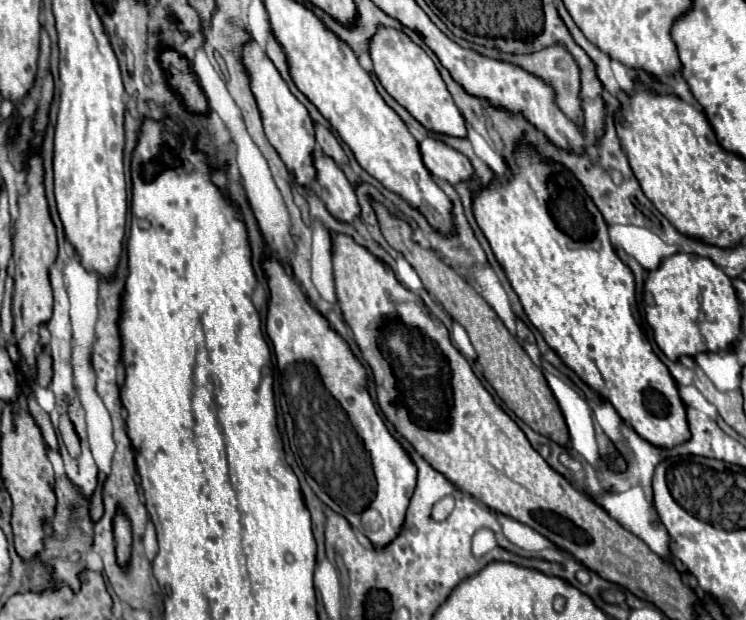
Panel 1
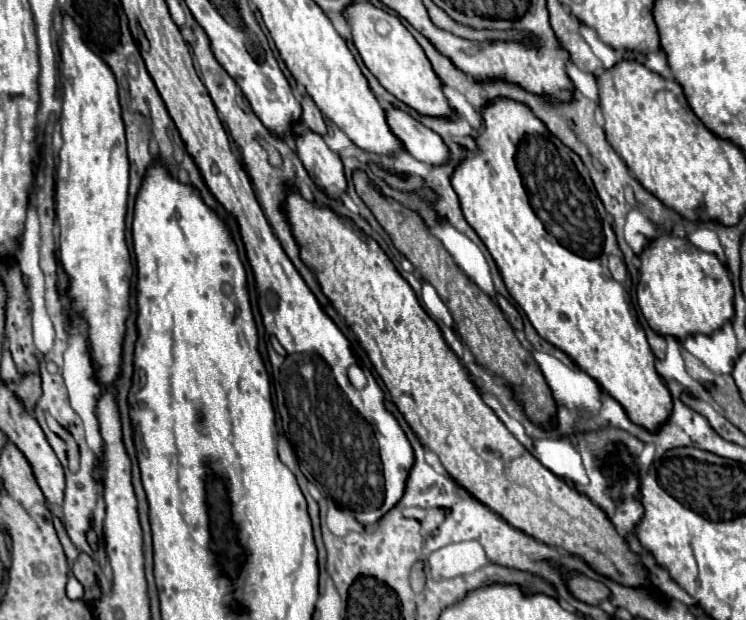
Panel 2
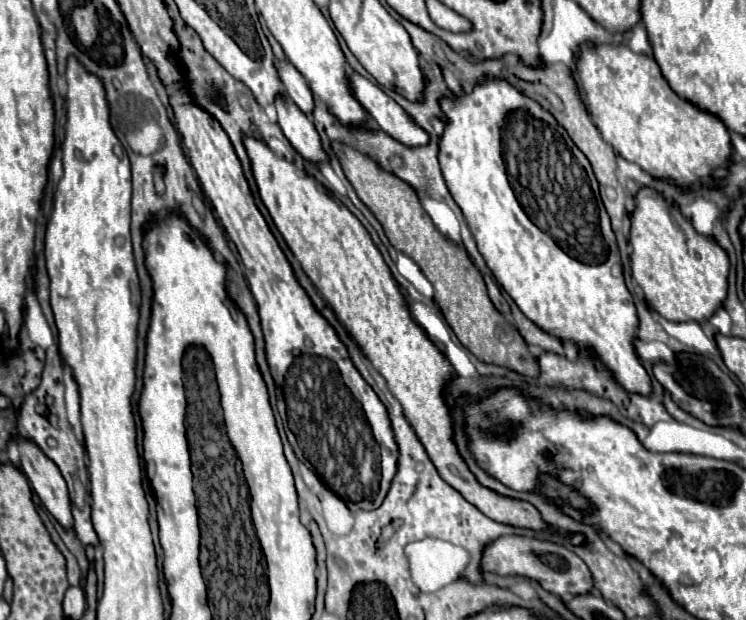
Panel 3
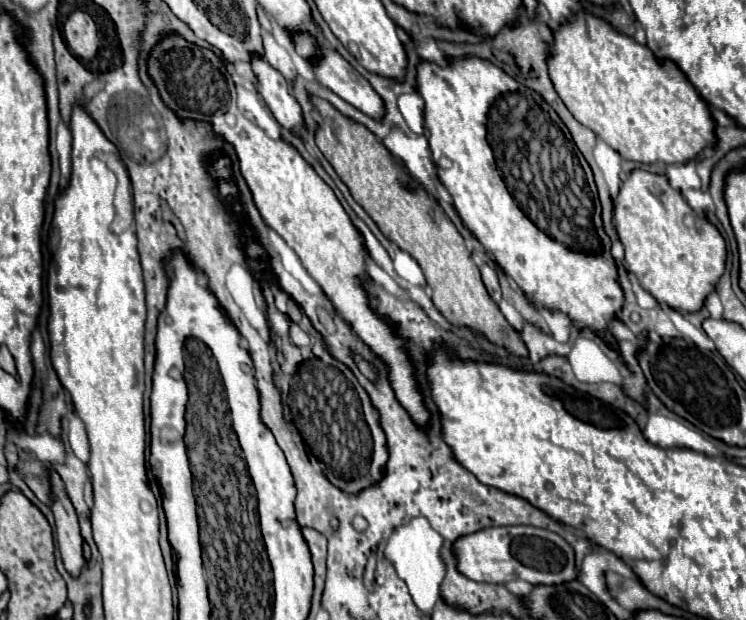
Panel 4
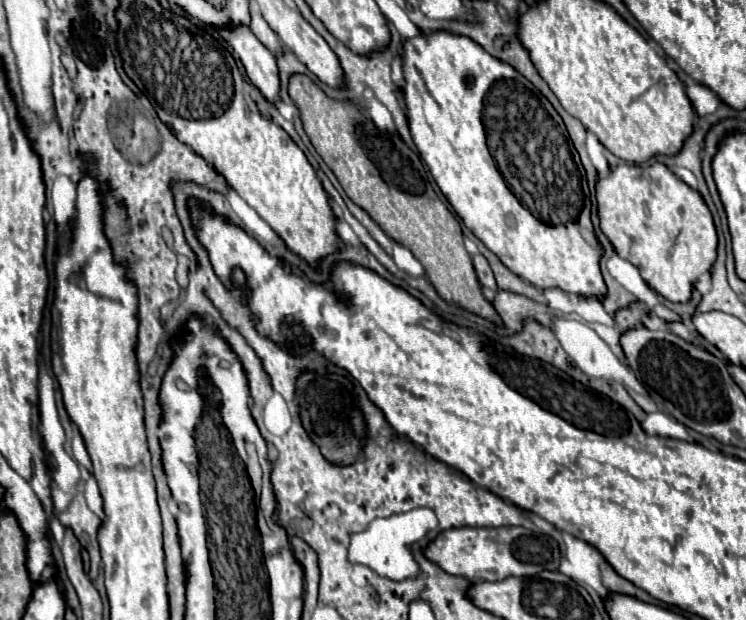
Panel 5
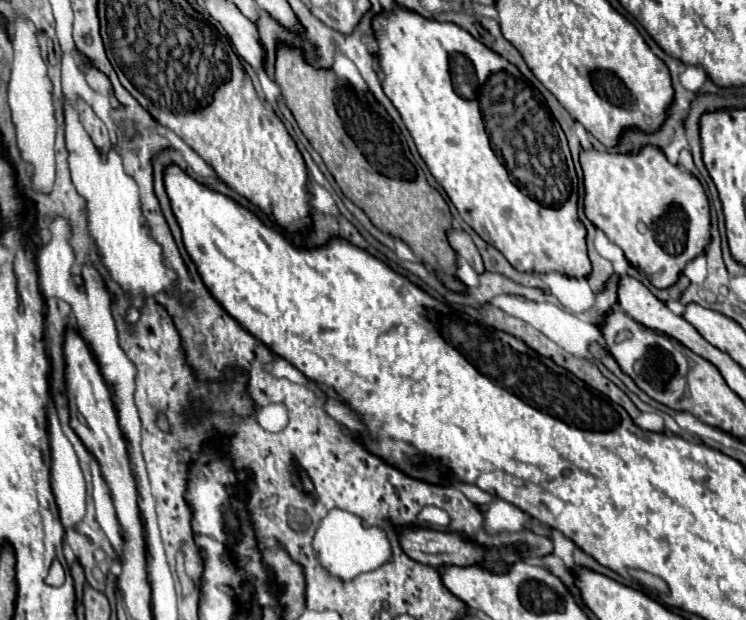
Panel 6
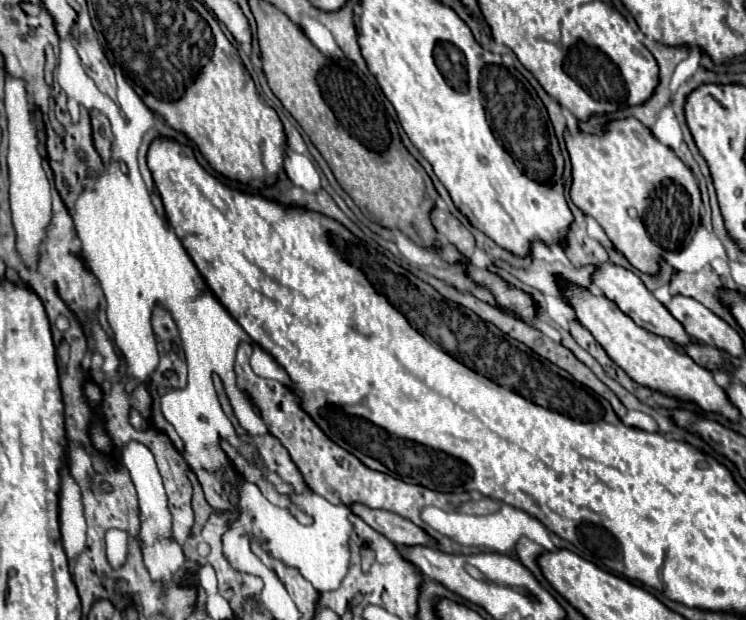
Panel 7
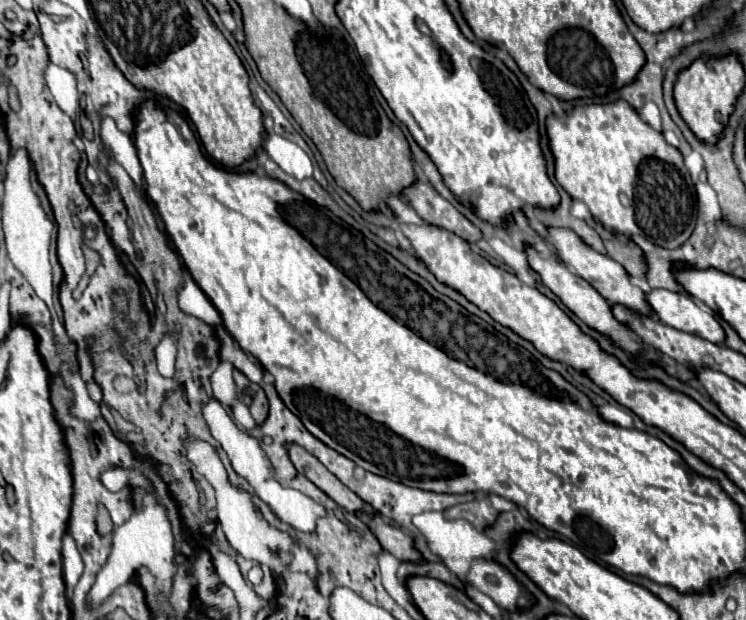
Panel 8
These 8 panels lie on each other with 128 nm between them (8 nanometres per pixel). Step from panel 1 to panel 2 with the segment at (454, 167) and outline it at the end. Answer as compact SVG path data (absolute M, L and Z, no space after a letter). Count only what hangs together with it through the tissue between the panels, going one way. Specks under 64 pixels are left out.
M392 106L386 110L386 122L402 146L424 164L444 164L448 160L448 148L442 138L412 118L408 112Z

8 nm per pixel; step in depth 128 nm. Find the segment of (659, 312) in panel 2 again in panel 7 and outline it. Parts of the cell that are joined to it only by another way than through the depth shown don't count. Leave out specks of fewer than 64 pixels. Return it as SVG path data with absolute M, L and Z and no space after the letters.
M634 116L610 120L602 136L584 132L572 136L570 132L564 132L564 142L572 162L572 202L604 228L614 248L622 252L634 268L646 274L656 274L658 260L662 258L662 254L686 246L700 222L702 200L690 168L680 160L680 156L672 148L664 146L658 138L654 138L654 134Z

